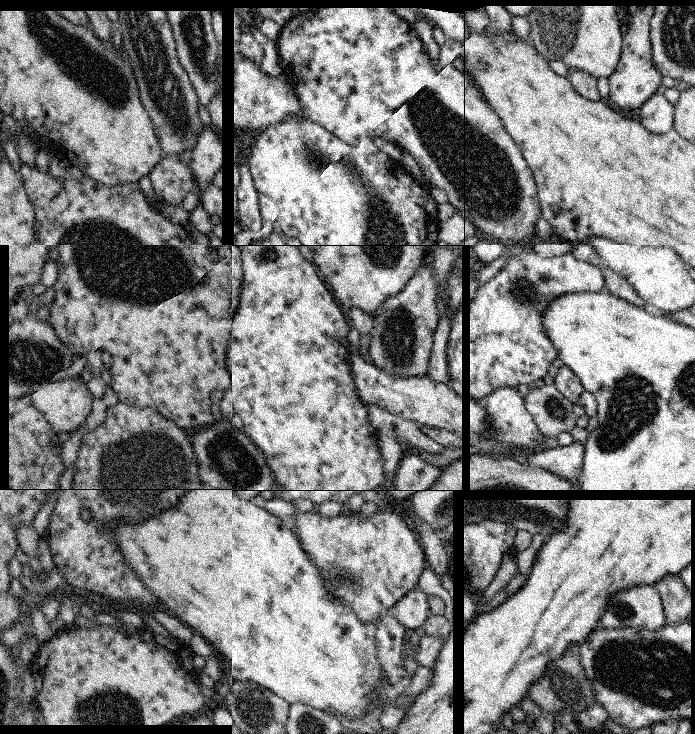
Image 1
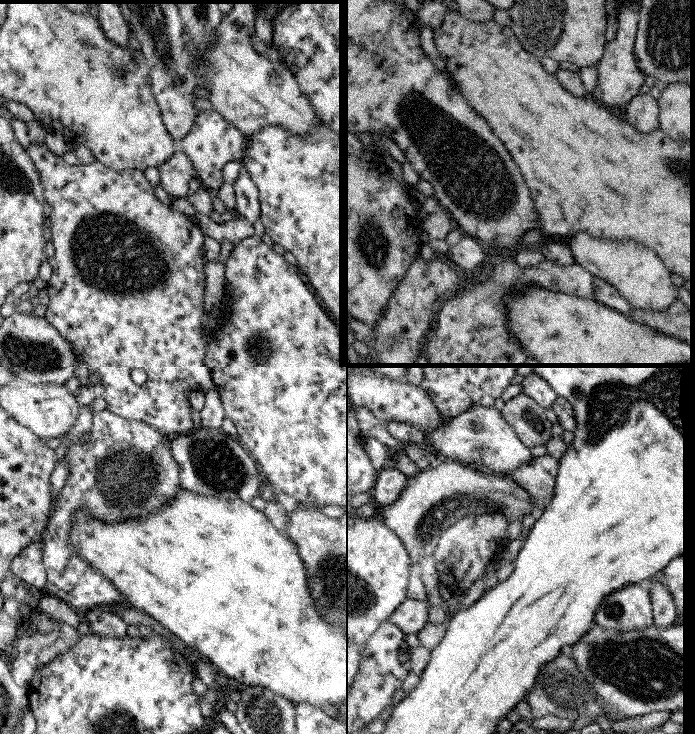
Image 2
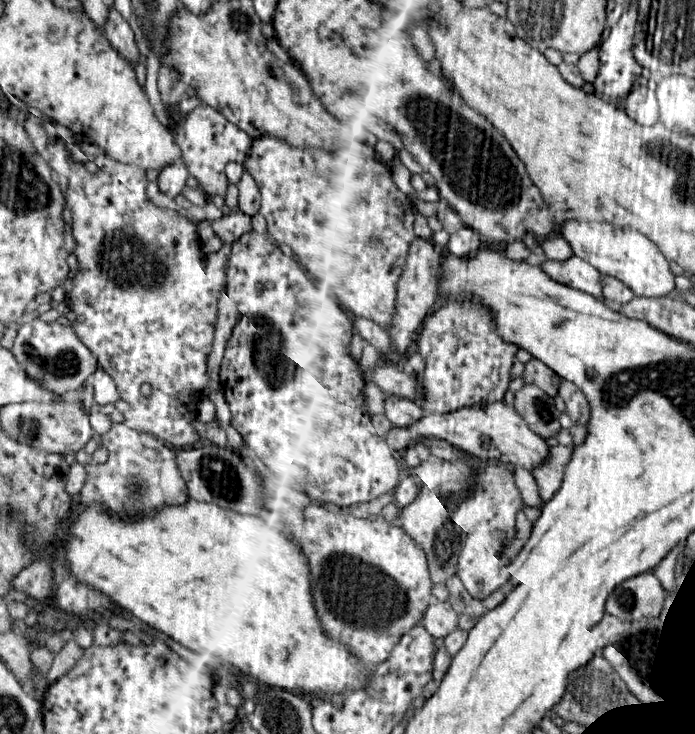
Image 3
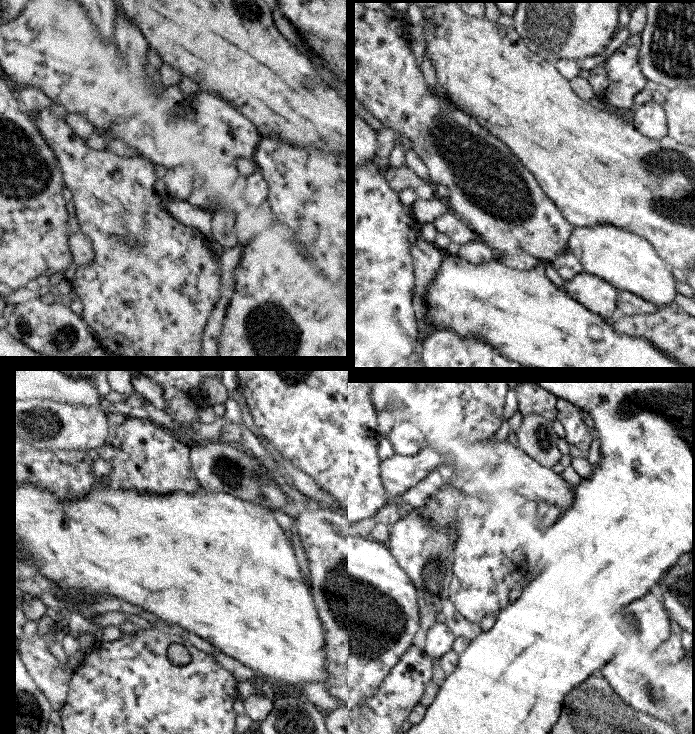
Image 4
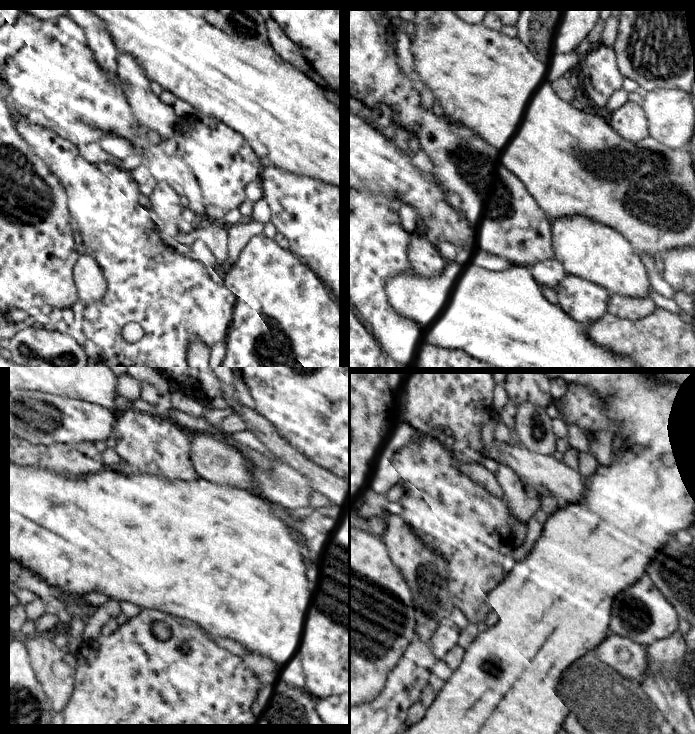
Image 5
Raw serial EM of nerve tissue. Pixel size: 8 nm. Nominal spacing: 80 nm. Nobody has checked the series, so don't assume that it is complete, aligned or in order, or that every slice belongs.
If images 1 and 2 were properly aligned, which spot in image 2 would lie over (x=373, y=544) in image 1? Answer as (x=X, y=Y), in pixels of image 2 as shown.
(x=364, y=548)

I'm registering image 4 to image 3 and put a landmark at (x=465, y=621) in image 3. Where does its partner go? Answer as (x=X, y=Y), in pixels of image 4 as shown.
(x=455, y=639)

